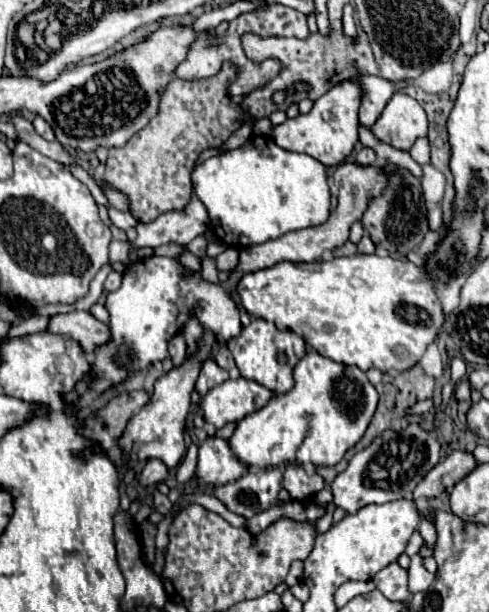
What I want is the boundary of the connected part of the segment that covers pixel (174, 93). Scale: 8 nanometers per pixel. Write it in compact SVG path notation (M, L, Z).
M225 61L221 71L215 77L201 79L201 81L183 81L183 79L173 79L161 95L161 105L159 113L143 127L137 135L133 135L123 147L119 149L109 149L109 157L105 163L105 175L103 181L121 191L129 199L129 213L139 221L139 223L151 223L159 215L167 211L177 211L183 209L189 203L191 197L191 169L197 157L205 149L213 149L223 145L231 133L235 133L241 127L241 119L245 117L245 111L241 109L239 103L231 101L229 95L229 85L237 77L237 65L231 61Z

